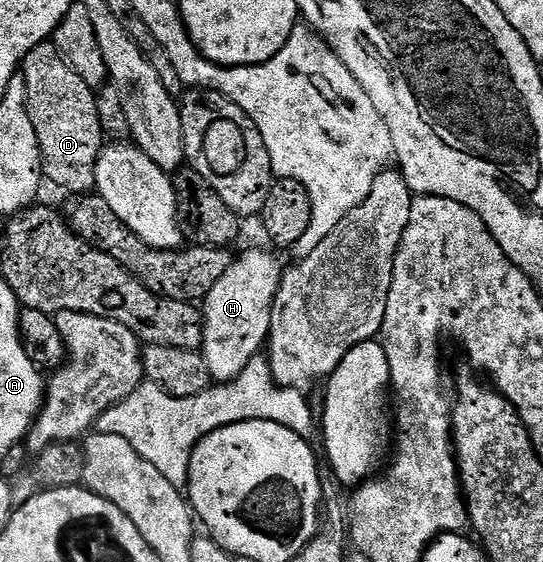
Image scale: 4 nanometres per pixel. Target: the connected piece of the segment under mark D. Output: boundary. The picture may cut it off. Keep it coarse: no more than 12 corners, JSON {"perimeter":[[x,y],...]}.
{"perimeter":[[52,43],[19,73],[44,180],[90,192],[97,93]]}

